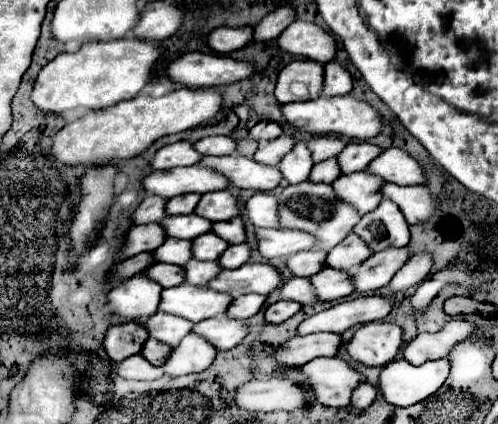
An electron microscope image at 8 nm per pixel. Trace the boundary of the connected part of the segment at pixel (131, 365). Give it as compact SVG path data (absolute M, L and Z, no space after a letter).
M142 353L130 355L118 365L118 375L124 379L158 379L162 377L162 367L154 367Z

